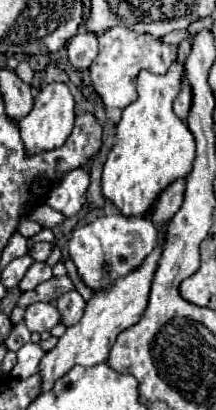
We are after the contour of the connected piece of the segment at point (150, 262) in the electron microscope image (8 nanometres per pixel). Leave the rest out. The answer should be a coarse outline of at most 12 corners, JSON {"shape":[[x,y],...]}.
{"shape":[[162,251],[94,293],[40,361],[42,391],[74,365],[104,363],[138,323]]}

